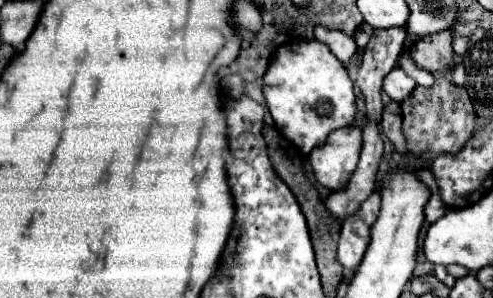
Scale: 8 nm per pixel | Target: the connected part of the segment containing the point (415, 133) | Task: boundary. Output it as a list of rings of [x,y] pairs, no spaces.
[[[438,77],[432,87],[416,87],[416,91],[404,99],[402,107],[402,133],[406,149],[418,155],[424,163],[432,163],[438,153],[456,153],[472,137],[476,125],[476,113],[464,87],[456,87],[450,79]]]

